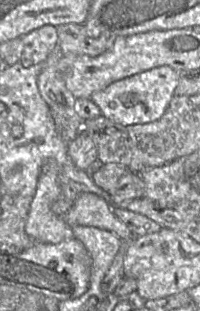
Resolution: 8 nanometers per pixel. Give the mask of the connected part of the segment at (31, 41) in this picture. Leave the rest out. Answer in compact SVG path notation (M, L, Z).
M45 25L31 31L22 38L22 54L19 62L24 67L45 62L58 47L57 27Z

